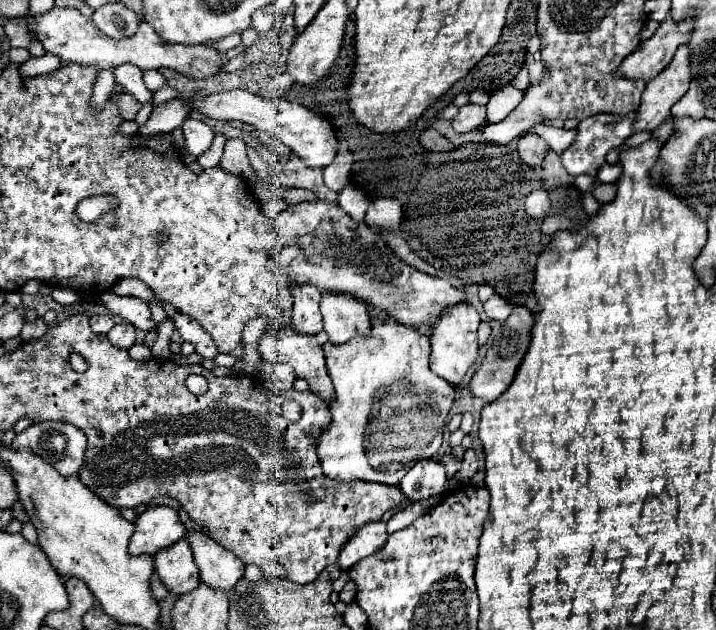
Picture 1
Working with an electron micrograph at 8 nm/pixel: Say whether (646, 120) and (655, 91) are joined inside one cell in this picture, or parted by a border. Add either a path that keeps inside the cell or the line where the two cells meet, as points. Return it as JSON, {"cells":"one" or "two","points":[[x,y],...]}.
{"cells":"one","points":[[652,111],[659,106]]}

